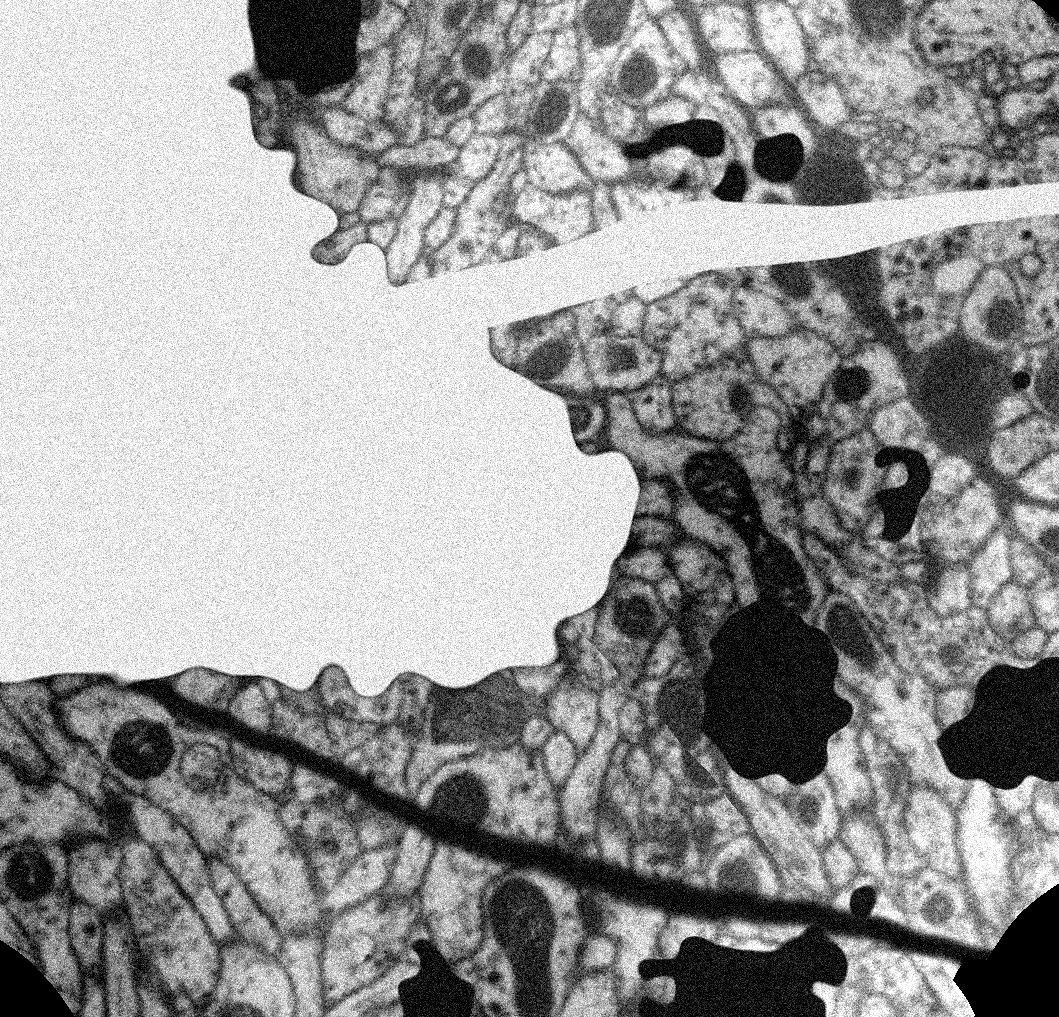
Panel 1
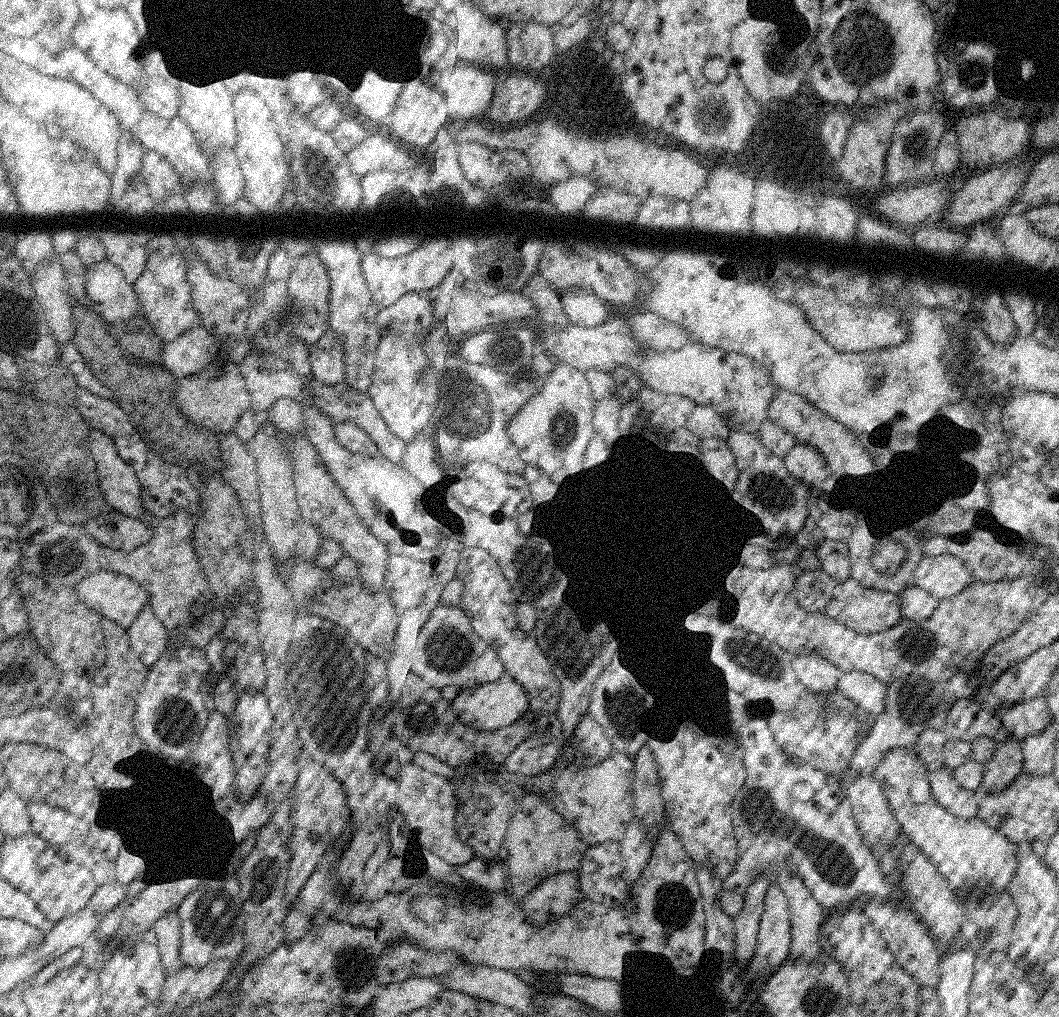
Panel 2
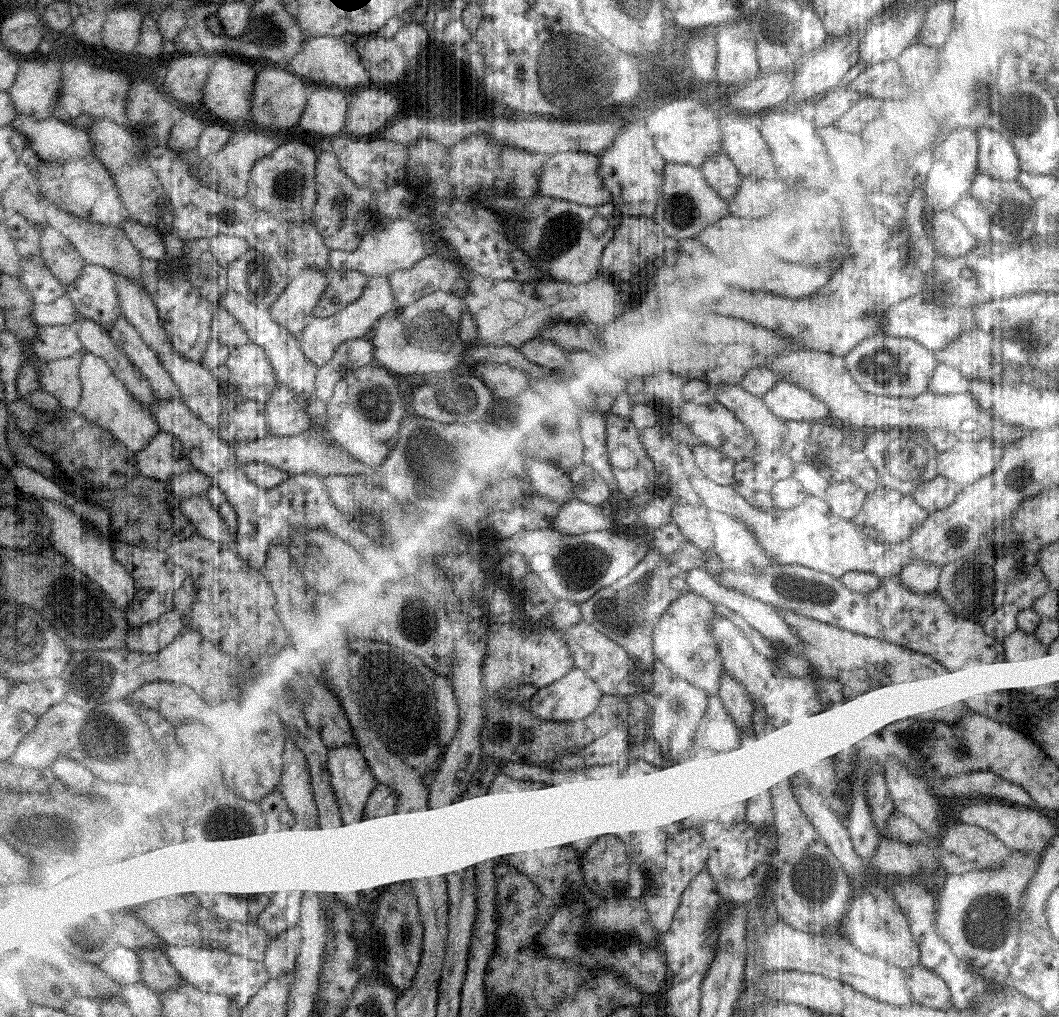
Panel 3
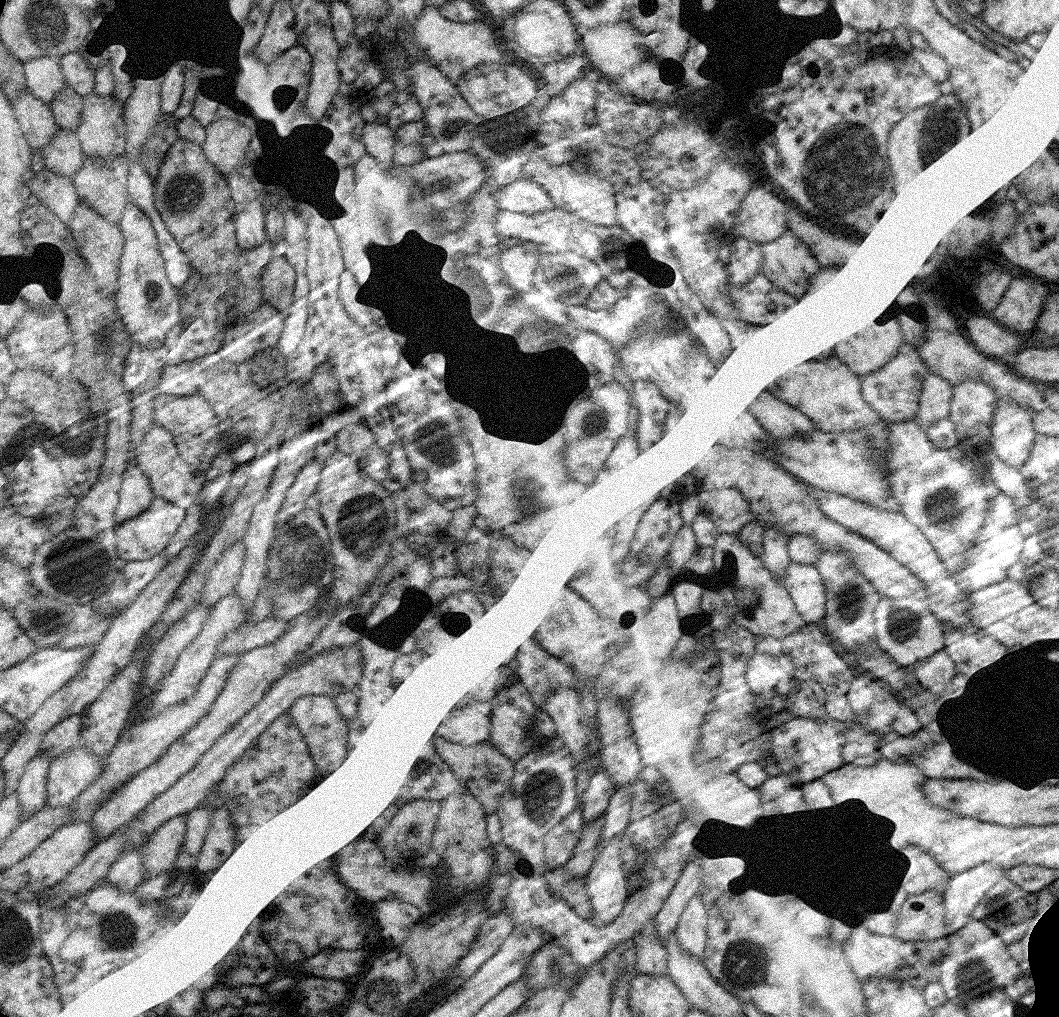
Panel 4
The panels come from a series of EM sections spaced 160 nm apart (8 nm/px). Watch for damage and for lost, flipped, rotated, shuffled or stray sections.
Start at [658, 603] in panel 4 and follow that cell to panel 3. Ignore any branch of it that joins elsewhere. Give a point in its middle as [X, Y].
[693, 522]

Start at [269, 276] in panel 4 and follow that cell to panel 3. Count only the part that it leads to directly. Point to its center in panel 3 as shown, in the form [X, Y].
[210, 523]

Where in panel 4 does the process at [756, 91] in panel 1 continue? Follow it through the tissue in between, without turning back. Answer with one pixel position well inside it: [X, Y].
[614, 56]

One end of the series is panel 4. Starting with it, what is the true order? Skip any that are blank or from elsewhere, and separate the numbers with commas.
4, 3, 2, 1

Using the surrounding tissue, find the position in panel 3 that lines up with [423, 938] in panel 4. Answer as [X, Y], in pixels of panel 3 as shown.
[686, 938]

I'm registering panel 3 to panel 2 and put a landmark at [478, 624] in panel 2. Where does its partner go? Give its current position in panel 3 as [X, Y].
[525, 632]

